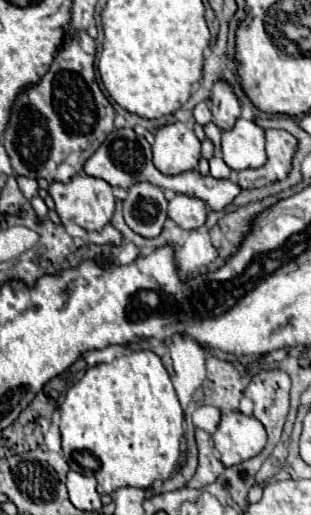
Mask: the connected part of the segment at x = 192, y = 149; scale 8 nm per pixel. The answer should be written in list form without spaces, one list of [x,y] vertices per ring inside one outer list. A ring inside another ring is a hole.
[[[173,122],[157,130],[153,142],[153,164],[167,176],[197,168],[201,156],[201,142],[195,132],[183,124]]]

